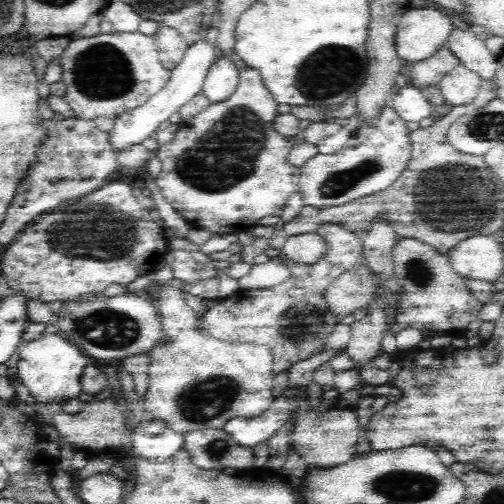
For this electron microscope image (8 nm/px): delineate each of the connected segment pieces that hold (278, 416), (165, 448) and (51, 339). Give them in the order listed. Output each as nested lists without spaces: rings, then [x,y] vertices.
[[[282,396],[276,398],[276,402],[272,404],[270,410],[266,410],[264,414],[246,420],[246,418],[234,418],[226,424],[226,432],[228,436],[240,444],[242,448],[258,448],[260,444],[268,444],[268,440],[286,426],[286,420],[292,412],[294,404]]]
[[[160,420],[140,422],[132,430],[132,452],[146,462],[168,462],[184,448],[184,434],[178,434]]]
[[[42,336],[38,342],[22,342],[18,350],[18,380],[36,402],[40,416],[62,414],[62,406],[66,402],[78,400],[84,394],[82,376],[84,368],[88,366],[88,358],[76,344],[64,340],[66,336]]]

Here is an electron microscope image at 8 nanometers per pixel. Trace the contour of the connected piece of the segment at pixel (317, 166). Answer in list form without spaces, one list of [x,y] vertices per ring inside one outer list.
[[[390,106],[380,112],[372,124],[360,126],[360,130],[348,140],[346,148],[336,154],[316,154],[300,168],[300,196],[304,206],[310,208],[338,208],[360,200],[362,196],[372,196],[384,188],[396,184],[404,174],[410,152],[410,136],[406,122]]]

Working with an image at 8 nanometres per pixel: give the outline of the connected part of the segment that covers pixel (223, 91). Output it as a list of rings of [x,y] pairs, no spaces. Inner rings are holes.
[[[218,56],[216,64],[210,68],[202,94],[210,100],[210,104],[222,104],[228,100],[240,84],[240,70],[236,68],[230,56]]]

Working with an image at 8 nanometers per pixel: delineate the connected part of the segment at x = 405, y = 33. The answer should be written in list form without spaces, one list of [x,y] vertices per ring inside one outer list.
[[[410,8],[404,16],[400,16],[396,52],[406,64],[418,64],[446,48],[452,32],[454,18],[450,18],[446,12],[436,8]]]

